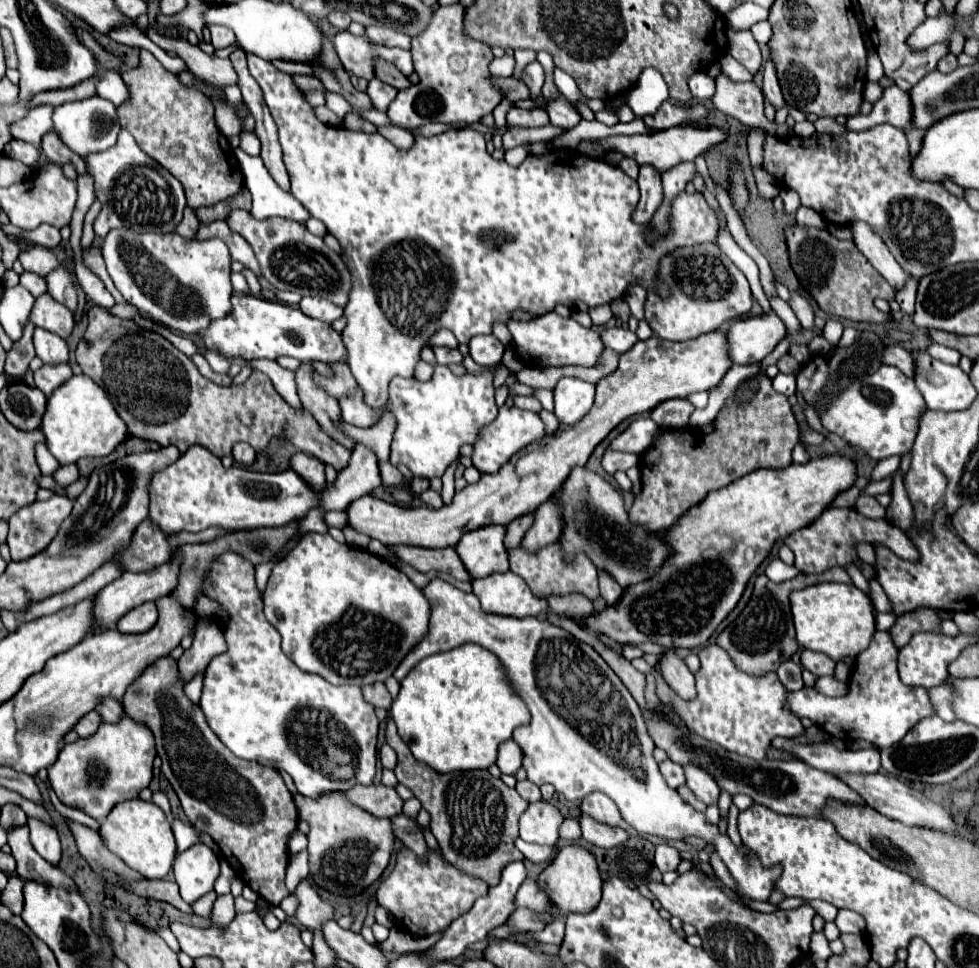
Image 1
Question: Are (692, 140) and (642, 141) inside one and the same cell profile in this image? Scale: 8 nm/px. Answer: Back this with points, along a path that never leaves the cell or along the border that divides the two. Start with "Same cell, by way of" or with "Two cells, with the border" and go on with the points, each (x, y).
Same cell, by way of (674, 141)

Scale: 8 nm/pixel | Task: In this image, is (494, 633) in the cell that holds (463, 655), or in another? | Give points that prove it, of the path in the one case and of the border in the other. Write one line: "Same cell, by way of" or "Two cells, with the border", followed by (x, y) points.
Two cells, with the border (401, 682), (421, 659), (435, 653), (450, 651), (459, 645), (463, 645), (463, 643), (476, 643), (497, 656), (512, 690), (528, 707)

